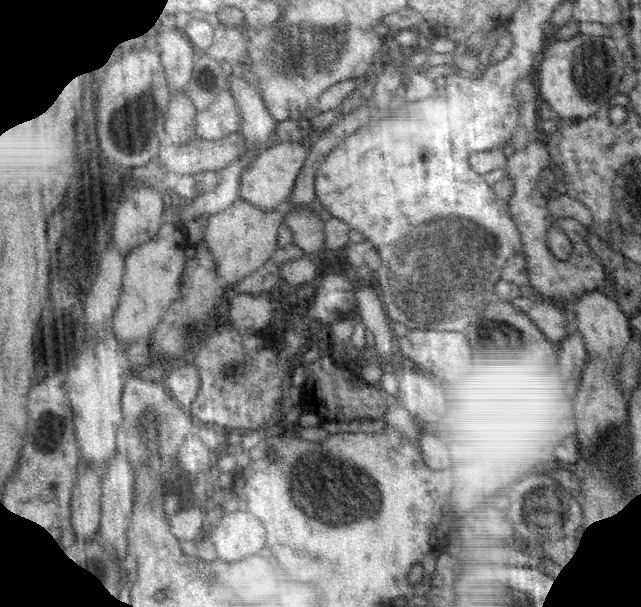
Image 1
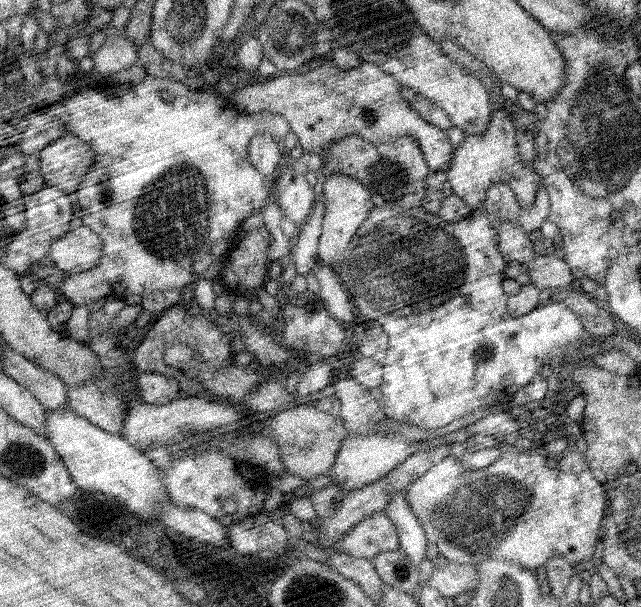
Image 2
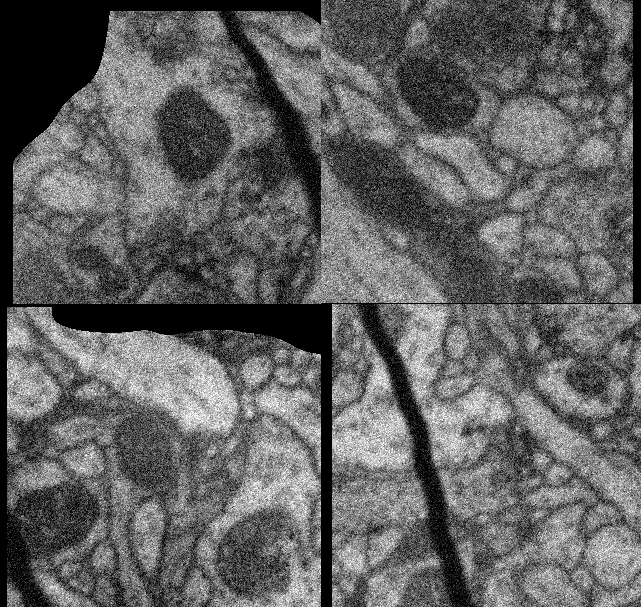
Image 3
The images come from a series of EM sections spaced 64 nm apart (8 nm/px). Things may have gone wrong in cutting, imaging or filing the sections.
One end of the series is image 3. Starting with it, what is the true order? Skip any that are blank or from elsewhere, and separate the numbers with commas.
3, 1, 2

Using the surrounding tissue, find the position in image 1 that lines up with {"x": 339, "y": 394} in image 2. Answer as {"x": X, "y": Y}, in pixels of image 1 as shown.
{"x": 301, "y": 238}

